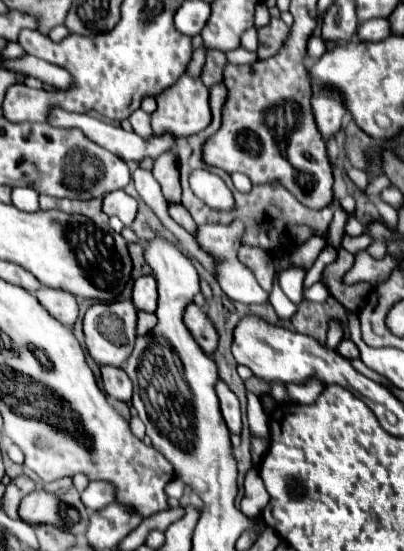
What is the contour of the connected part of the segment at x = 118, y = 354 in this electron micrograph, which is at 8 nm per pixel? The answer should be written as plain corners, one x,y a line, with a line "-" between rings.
118,300
110,304
94,304
84,314
84,342
88,348
88,354
100,364
100,366
124,366
126,358
132,354
134,348
134,336
136,336
136,308
130,300

